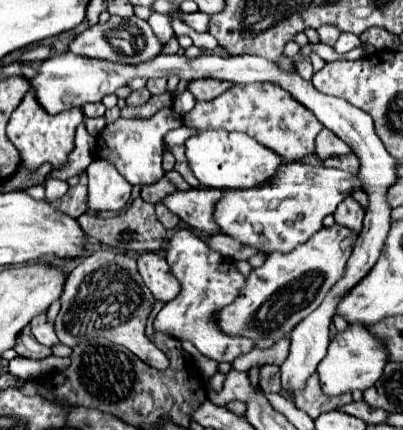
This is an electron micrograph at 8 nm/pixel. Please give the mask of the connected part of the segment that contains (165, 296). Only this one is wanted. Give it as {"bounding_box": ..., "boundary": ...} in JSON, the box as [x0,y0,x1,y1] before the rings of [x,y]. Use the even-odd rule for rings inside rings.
{"bounding_box":[137,253,179,301],"boundary":[[[141,253],[137,257],[137,267],[143,277],[143,283],[151,289],[157,301],[171,301],[179,291],[179,281],[171,275],[167,261],[159,253]]]}

